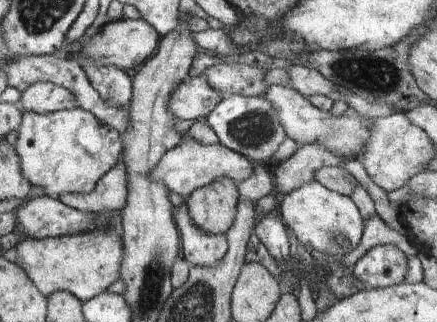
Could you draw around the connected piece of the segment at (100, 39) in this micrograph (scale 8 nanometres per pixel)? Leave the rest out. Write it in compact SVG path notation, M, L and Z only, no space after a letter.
M124 18L115 22L107 22L85 47L80 41L76 41L67 43L63 50L71 60L77 60L77 62L91 60L95 66L111 65L126 71L153 56L159 44L159 35L157 29L143 18L139 20Z

